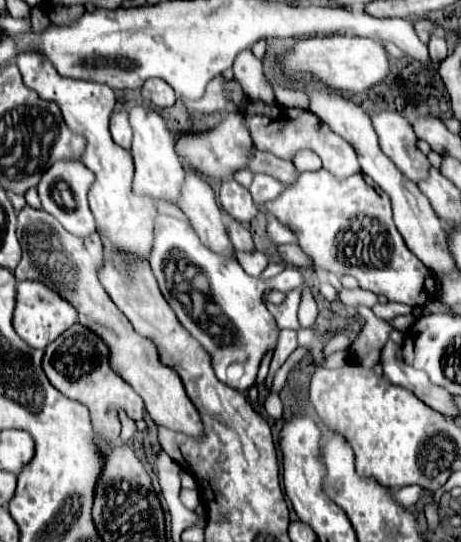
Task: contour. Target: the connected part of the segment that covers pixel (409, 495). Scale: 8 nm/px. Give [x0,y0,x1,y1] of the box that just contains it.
[393,486,421,508]

